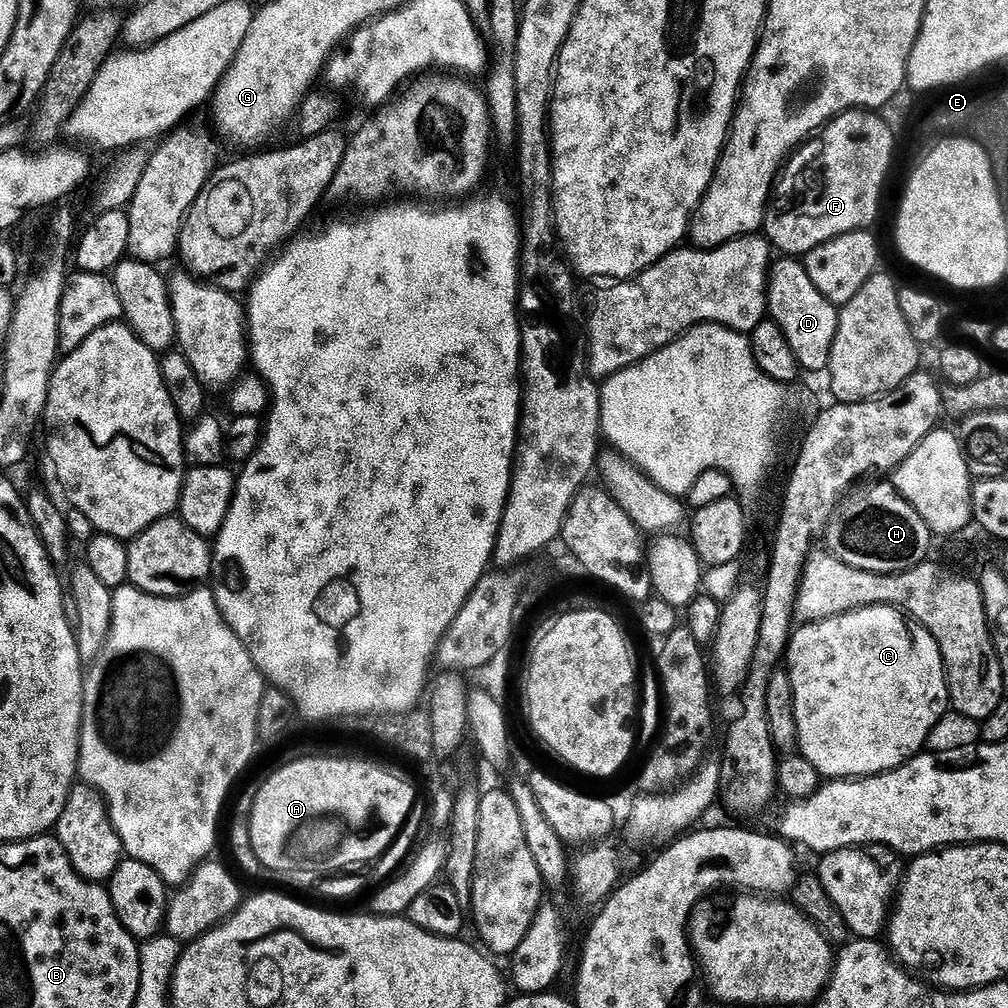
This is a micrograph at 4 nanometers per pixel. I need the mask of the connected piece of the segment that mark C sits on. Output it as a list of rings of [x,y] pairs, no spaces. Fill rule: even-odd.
[[[885,604],[859,608],[841,616],[819,620],[816,624],[799,625],[793,631],[792,640],[788,644],[786,671],[794,690],[794,718],[798,726],[796,742],[799,755],[805,756],[814,766],[814,770],[818,770],[821,777],[824,778],[846,780],[865,776],[879,776],[882,772],[889,772],[898,766],[902,766],[913,756],[920,755],[922,749],[927,745],[930,730],[934,730],[934,726],[950,708],[948,676],[944,673],[944,659],[940,653],[938,642],[934,642],[934,638],[922,625],[909,618],[899,608],[891,608]]]

